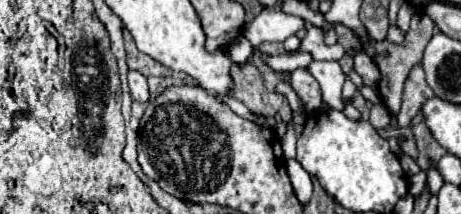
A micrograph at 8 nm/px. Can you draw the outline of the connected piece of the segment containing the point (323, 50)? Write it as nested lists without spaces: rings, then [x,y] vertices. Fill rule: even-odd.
[[[306,25],[306,27],[308,27],[306,37],[302,39],[300,47],[292,53],[310,53],[312,59],[318,59],[318,61],[338,61],[338,59],[342,59],[342,57],[330,55],[330,47],[324,43],[322,29],[316,29],[314,25]]]

